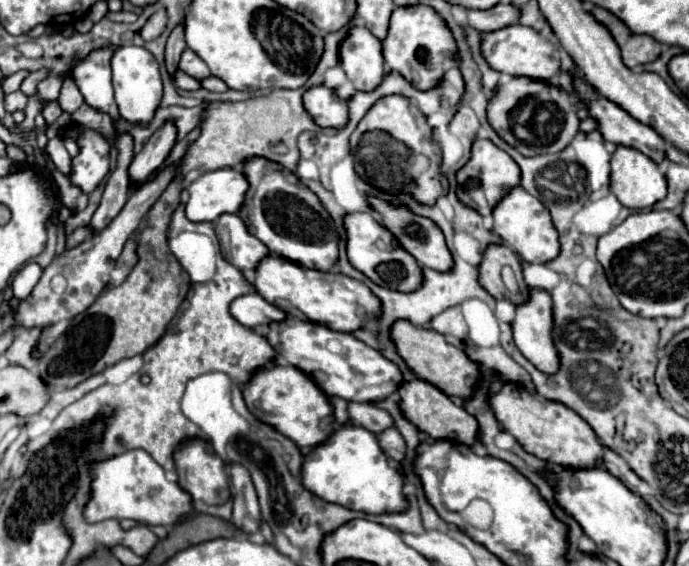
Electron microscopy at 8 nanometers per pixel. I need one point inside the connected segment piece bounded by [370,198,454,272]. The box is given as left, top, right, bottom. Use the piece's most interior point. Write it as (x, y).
(421, 237)

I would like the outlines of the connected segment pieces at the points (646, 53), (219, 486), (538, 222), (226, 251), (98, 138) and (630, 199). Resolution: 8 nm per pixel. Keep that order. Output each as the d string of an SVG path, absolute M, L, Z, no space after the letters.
M592 6L590 12L594 14L594 18L598 22L606 24L606 28L612 32L614 40L618 42L618 46L622 50L624 64L628 68L634 68L638 64L646 64L646 62L654 62L660 56L662 44L656 42L652 36L634 34L622 20L618 20L612 12L608 12L600 6Z
M190 440L174 454L180 486L192 494L194 500L206 504L224 504L230 498L230 482L224 470L224 460L216 456L212 446L204 440Z
M516 186L516 188L512 188L512 192L508 192L508 196L492 212L494 214L492 232L498 234L506 246L514 248L516 254L530 264L546 264L560 254L558 232L552 224L550 212L548 212L548 208L546 208L546 212L542 212L542 210L544 210L544 204L538 198L530 196L522 186Z
M222 214L216 220L216 236L222 256L240 272L252 272L270 254L270 250L248 232L238 214Z
M80 128L78 154L70 162L68 180L84 194L92 194L110 172L110 144L98 130Z
M618 146L612 160L610 160L610 166L612 166L610 192L620 200L622 206L642 210L642 208L650 208L654 202L666 198L666 178L664 178L664 174L642 152L634 150L634 148Z

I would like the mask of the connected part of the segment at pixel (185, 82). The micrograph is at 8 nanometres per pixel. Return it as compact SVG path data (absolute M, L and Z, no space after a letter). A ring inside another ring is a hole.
M176 70L176 72L174 72L174 82L176 82L178 88L182 88L182 90L198 90L198 88L200 88L200 82L198 82L196 78L188 76L188 74L182 72L182 70Z

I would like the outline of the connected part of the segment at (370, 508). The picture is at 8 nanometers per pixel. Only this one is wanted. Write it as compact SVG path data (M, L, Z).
M344 426L326 442L316 446L314 452L304 458L300 480L312 494L350 510L366 514L394 514L408 508L408 500L402 492L402 474L388 464L376 434L360 426Z

